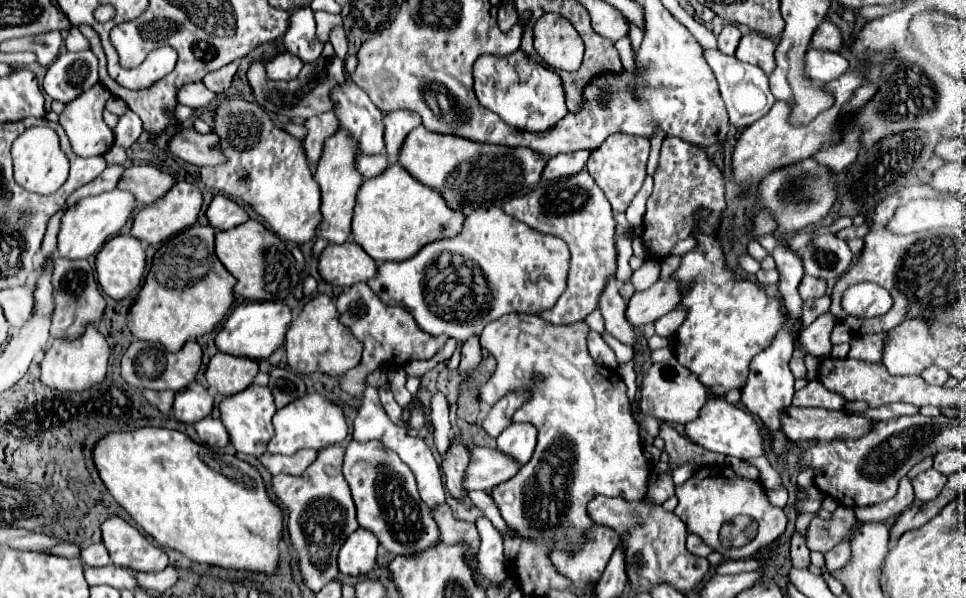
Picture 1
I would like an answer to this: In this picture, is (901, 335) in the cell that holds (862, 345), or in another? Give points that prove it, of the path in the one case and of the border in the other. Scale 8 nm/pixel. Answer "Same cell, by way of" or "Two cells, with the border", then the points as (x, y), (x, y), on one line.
Two cells, with the border (883, 364), (883, 353), (885, 350), (885, 343), (887, 343), (887, 339), (889, 338), (890, 332)

